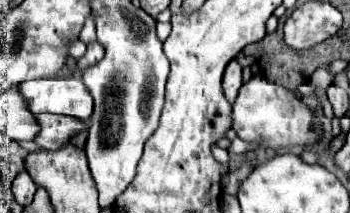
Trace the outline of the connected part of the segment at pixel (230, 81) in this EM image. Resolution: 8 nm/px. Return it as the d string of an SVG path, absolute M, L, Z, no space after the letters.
M231 60L227 64L227 70L225 70L225 76L223 76L223 90L227 94L227 100L233 102L237 98L237 92L241 88L241 64L237 60Z

